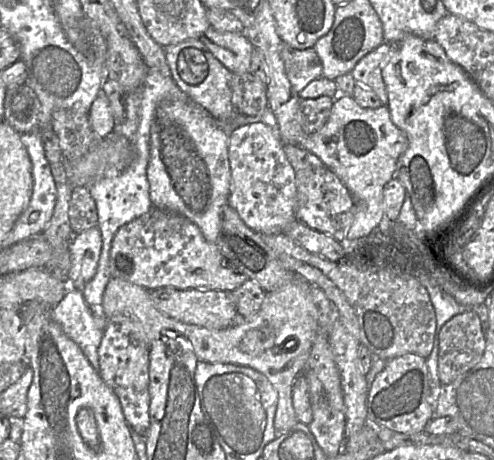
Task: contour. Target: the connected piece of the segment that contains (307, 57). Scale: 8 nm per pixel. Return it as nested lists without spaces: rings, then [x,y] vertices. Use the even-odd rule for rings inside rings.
[[[282,43],[280,54],[286,76],[295,92],[299,93],[310,82],[322,77],[322,63],[313,48],[298,50]]]

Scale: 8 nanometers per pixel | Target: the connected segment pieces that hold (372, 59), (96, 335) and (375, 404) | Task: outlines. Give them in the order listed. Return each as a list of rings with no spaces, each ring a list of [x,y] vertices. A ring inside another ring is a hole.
[[[384,42],[362,57],[351,74],[358,85],[373,91],[382,103],[388,106],[388,95],[382,78],[382,68],[390,60],[396,43]]]
[[[69,288],[50,315],[63,332],[78,344],[95,371],[99,372],[98,351],[104,330],[96,326],[82,291]]]
[[[412,353],[387,360],[367,394],[367,418],[392,431],[412,434],[423,432],[435,416],[431,399],[431,379],[426,359]]]

